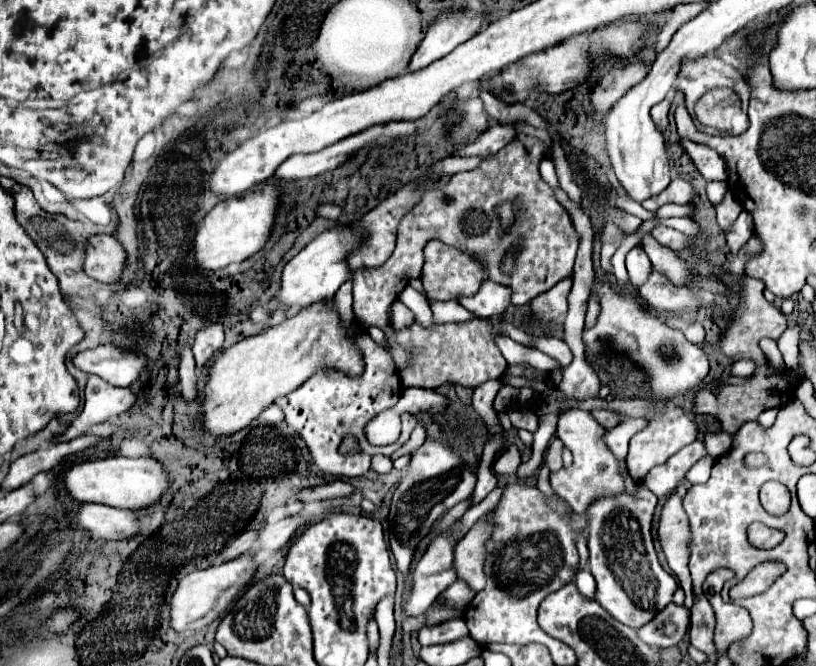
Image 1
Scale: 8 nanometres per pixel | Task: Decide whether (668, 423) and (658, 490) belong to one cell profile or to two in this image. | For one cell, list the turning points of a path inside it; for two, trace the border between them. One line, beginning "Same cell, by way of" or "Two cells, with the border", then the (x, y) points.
Two cells, with the border (642, 482), (642, 479), (648, 474), (650, 469), (666, 463), (680, 449), (698, 440)

